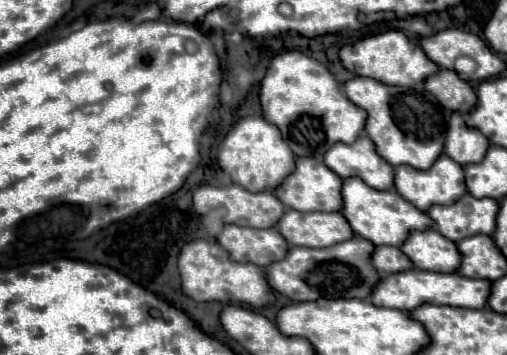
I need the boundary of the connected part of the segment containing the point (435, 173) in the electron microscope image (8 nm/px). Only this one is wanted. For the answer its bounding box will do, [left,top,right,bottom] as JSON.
[395,154,465,212]

